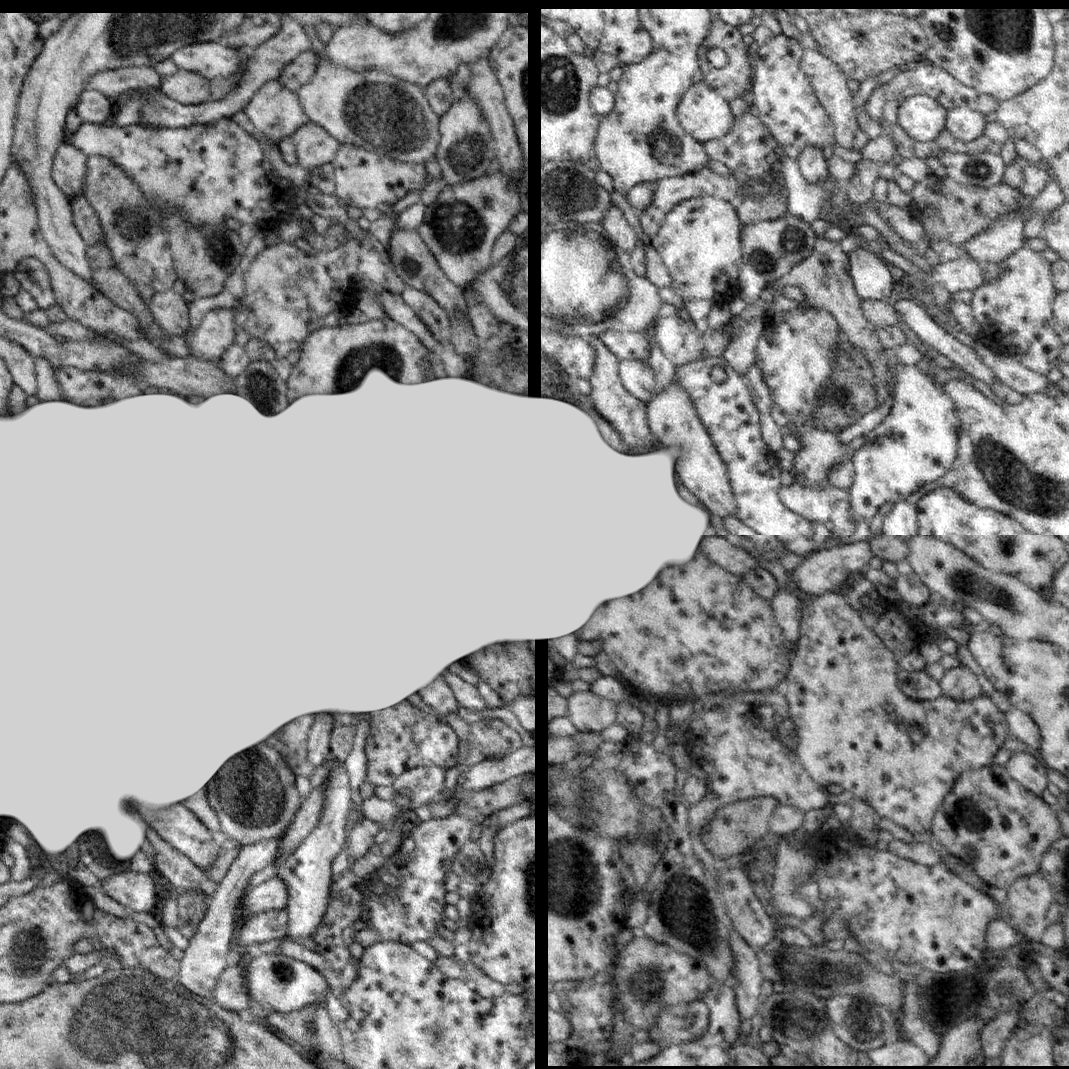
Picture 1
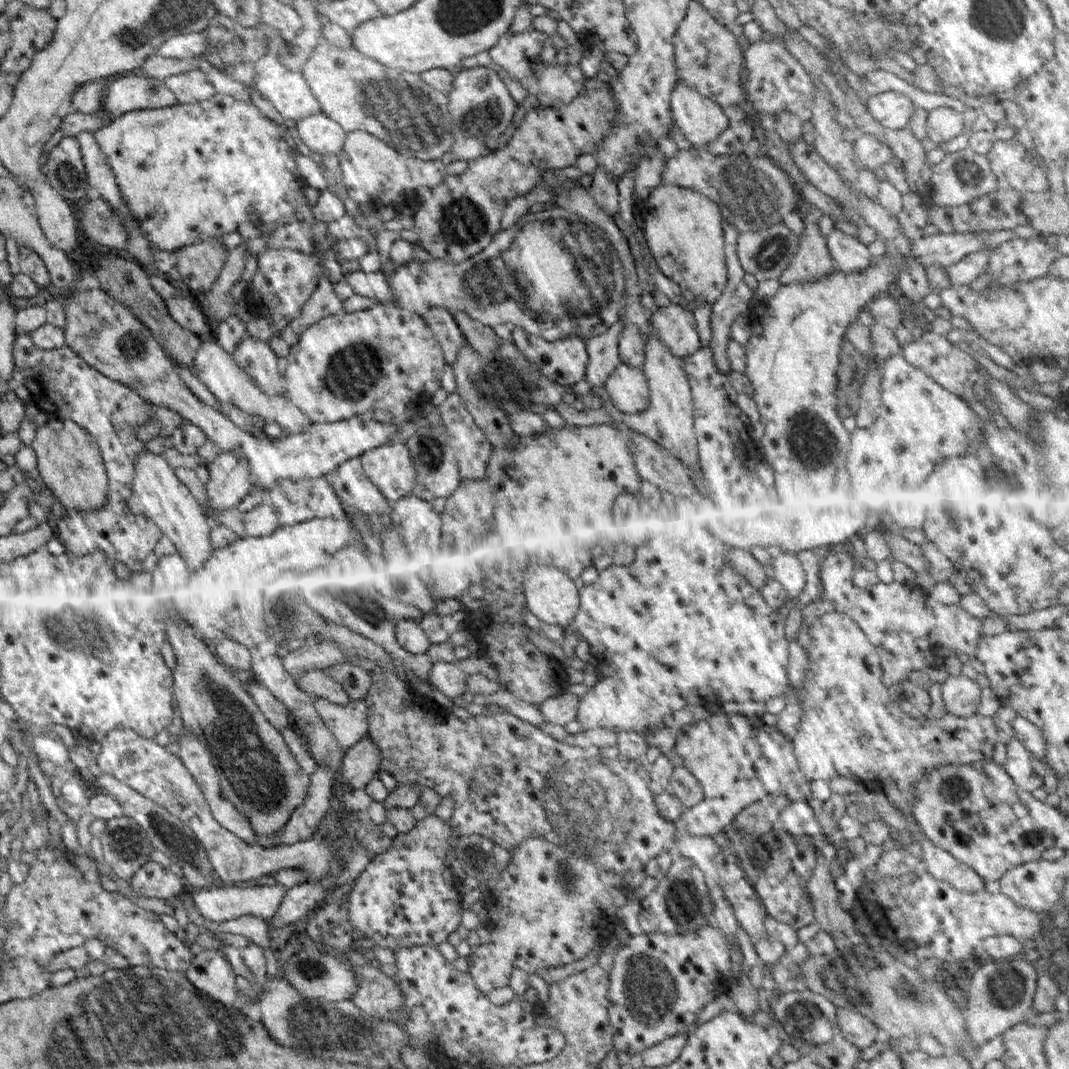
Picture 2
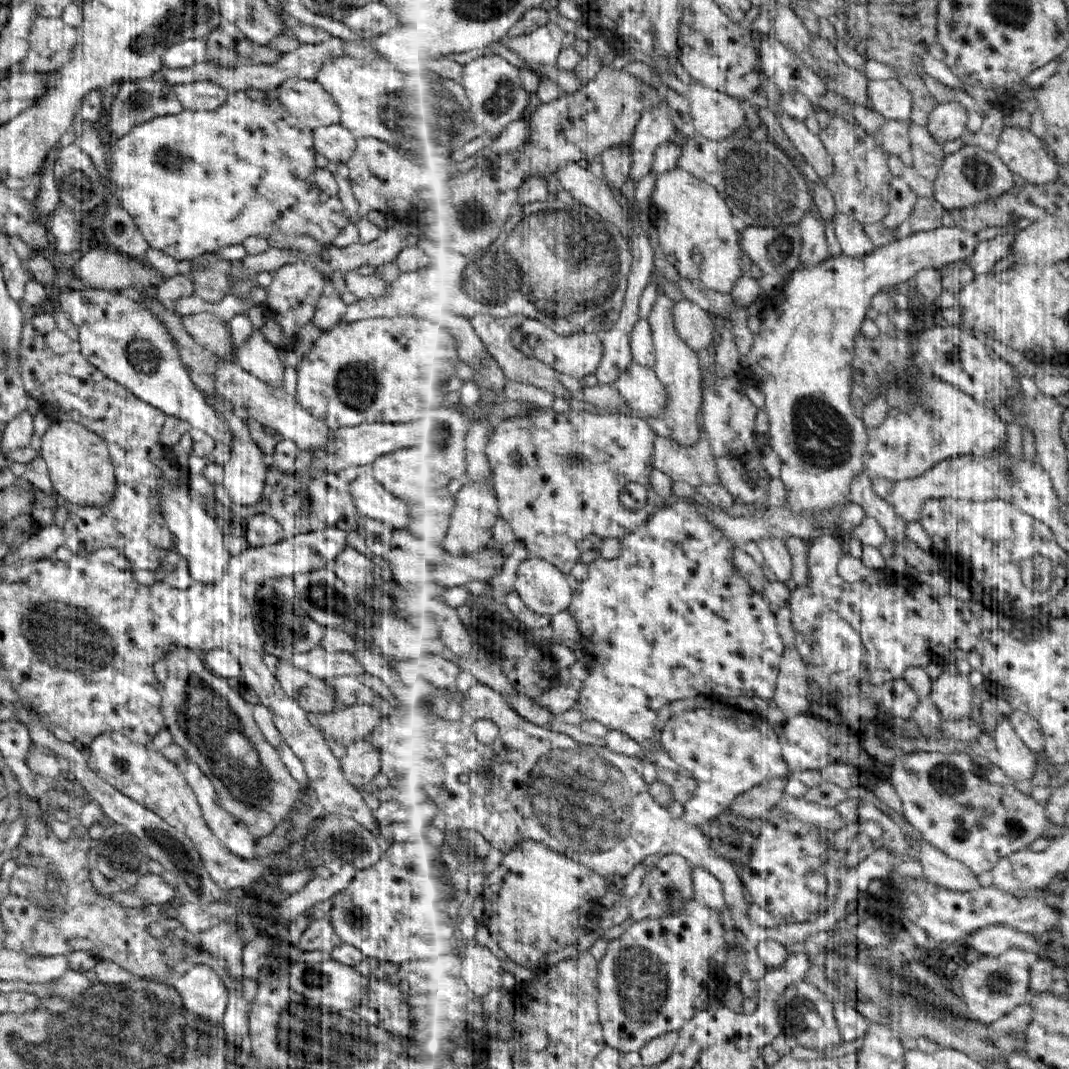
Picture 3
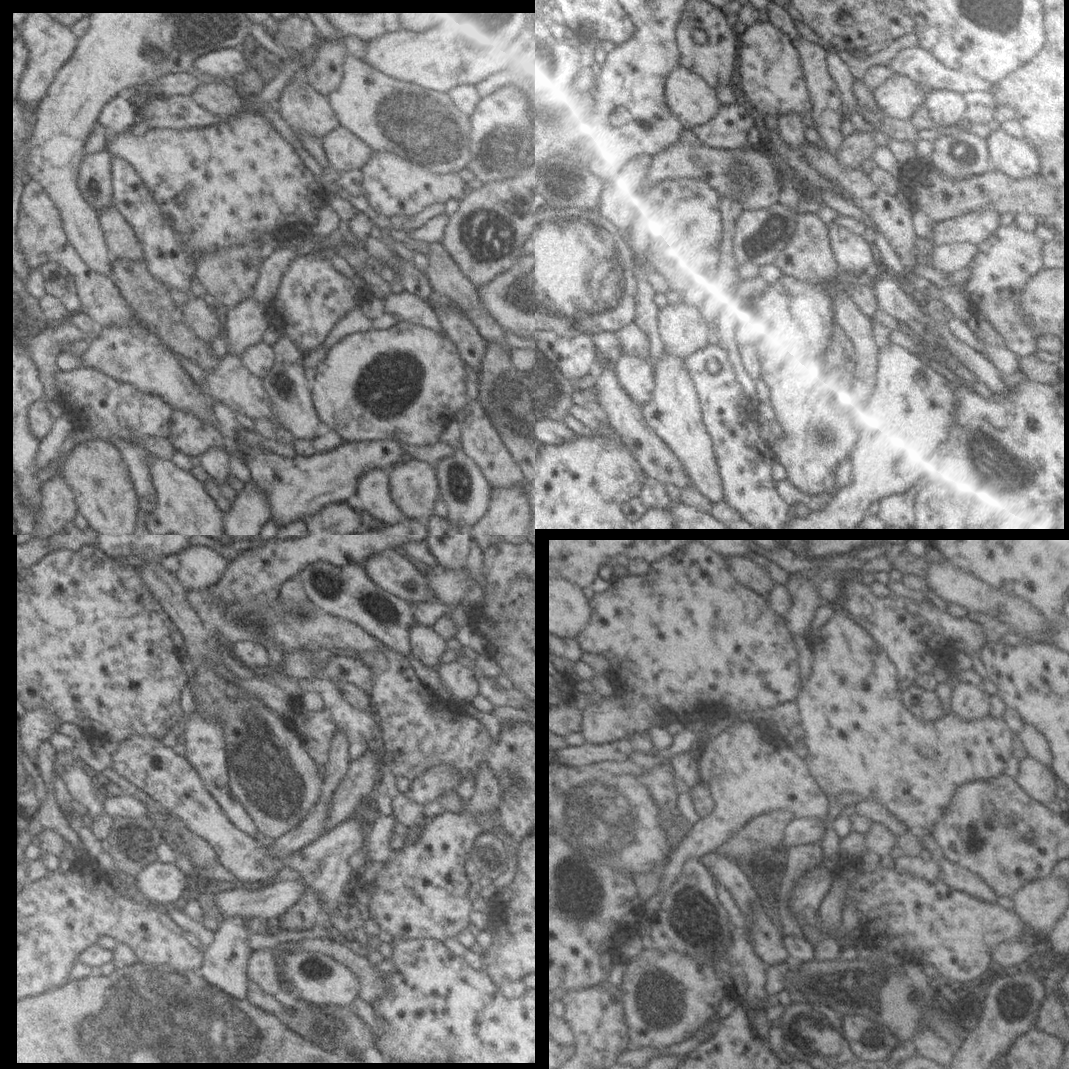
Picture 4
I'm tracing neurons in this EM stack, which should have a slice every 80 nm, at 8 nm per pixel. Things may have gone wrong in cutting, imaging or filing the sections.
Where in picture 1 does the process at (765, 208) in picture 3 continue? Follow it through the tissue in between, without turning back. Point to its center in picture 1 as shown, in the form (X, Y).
(731, 189)

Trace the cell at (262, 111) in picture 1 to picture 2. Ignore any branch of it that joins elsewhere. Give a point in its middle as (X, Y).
(289, 94)

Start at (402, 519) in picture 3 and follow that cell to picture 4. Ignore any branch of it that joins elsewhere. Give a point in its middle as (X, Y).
(374, 487)

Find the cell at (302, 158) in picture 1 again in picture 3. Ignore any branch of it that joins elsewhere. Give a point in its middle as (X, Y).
(334, 143)

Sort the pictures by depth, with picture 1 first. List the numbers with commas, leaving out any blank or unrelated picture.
1, 4, 2, 3

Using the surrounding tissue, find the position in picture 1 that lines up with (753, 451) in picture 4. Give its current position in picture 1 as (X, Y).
(758, 461)

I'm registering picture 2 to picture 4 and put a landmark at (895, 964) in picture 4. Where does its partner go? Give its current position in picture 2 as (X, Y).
(883, 953)

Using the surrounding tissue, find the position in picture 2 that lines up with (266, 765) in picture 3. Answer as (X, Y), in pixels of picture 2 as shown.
(275, 756)

